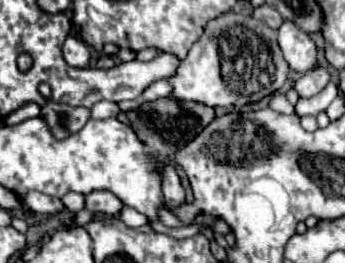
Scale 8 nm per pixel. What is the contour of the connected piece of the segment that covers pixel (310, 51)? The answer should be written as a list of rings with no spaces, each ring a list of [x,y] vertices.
[[[285,20],[277,30],[277,40],[291,70],[303,74],[315,66],[317,62],[315,42],[301,28]]]

